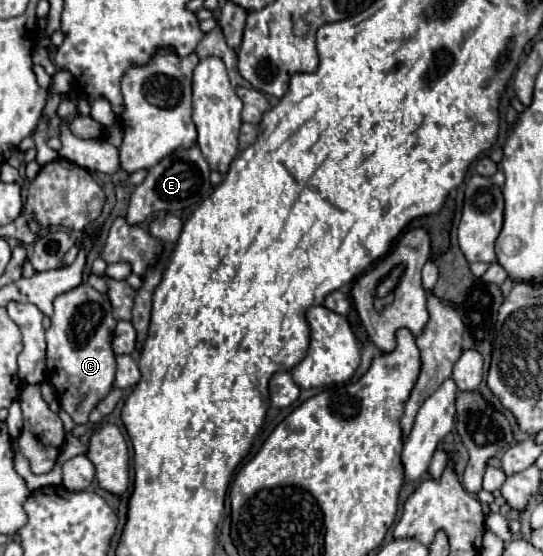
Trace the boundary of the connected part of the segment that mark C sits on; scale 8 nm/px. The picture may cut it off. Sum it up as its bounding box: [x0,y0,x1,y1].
[47,284,115,424]

